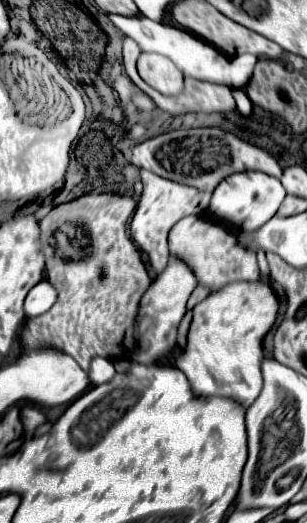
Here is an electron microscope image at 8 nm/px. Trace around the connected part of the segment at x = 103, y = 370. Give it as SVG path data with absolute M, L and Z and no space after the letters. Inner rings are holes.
M93 358L91 366L89 366L89 380L93 386L105 384L115 376L115 368L111 364L111 360L105 358Z

